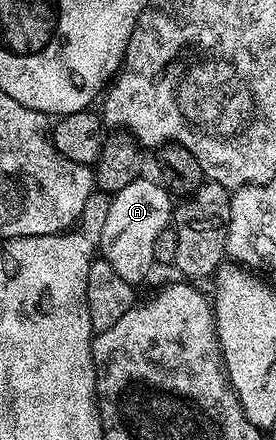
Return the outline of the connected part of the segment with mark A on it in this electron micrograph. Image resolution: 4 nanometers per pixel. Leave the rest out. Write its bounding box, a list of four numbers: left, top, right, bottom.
[99,177,174,285]

